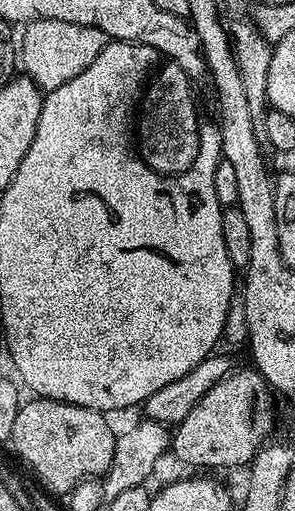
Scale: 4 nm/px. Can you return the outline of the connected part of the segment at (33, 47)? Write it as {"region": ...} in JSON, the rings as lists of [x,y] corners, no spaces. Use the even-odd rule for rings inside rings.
{"region":[[[38,18],[25,22],[21,29],[20,40],[16,45],[21,72],[35,81],[43,91],[64,87],[64,83],[76,79],[76,75],[81,75],[108,43],[104,31],[94,26],[81,26],[80,23],[61,22],[60,19]]]}

